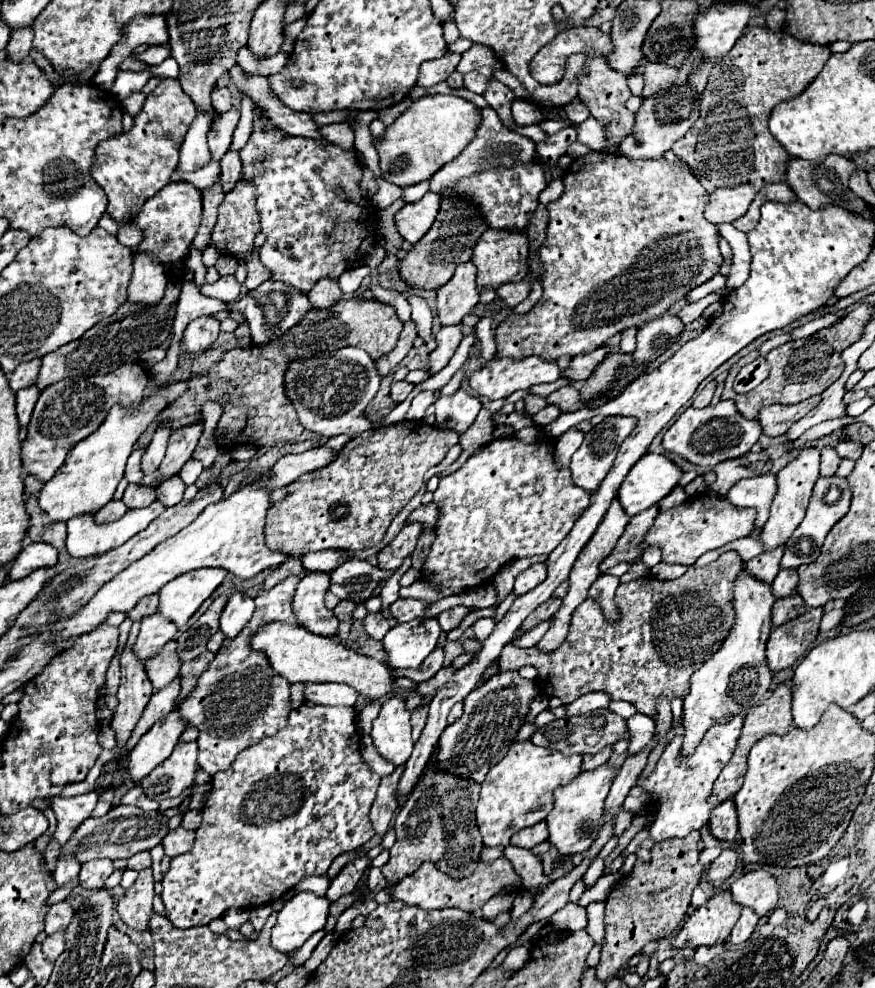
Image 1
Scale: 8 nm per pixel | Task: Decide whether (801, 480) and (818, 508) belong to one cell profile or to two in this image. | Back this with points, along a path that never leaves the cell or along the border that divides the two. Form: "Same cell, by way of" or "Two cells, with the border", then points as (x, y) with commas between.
Two cells, with the border (784, 546), (805, 519), (815, 482), (820, 477)

